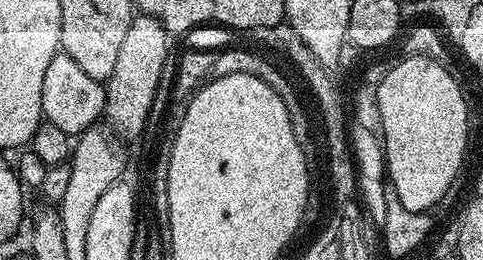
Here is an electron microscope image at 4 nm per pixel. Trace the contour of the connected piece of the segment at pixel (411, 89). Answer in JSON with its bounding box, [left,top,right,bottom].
[381,59,466,212]

